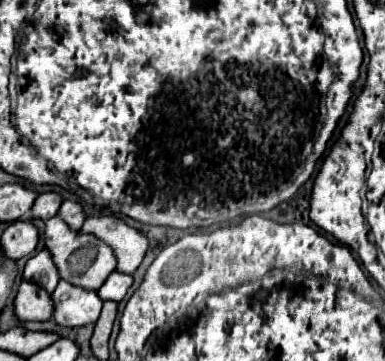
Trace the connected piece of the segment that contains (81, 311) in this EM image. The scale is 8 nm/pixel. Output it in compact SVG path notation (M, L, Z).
M66 280L58 282L58 304L54 318L60 326L84 326L96 322L102 300L96 290L84 290Z

